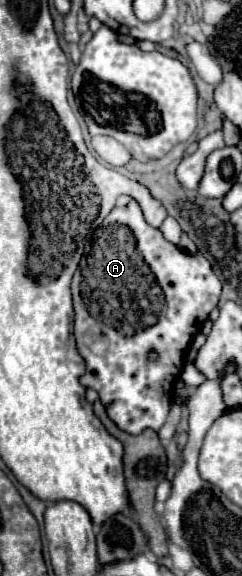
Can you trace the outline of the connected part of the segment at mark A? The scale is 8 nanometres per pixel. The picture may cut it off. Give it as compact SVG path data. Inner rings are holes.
M130 201L126 207L114 207L108 217L100 223L100 227L94 231L92 235L92 243L90 243L90 251L82 255L82 261L80 261L80 267L72 279L72 303L74 303L74 337L76 337L76 345L78 345L78 351L80 355L84 357L86 361L86 373L82 375L80 383L86 387L86 389L94 389L98 391L100 395L100 401L102 405L106 407L106 413L110 415L110 419L114 419L114 423L118 423L118 427L122 427L122 431L126 433L132 433L132 435L138 435L142 433L144 429L154 429L158 431L164 423L166 423L166 417L168 417L168 411L170 411L170 405L172 405L172 389L174 389L174 383L182 371L182 363L184 363L184 355L186 355L186 349L188 345L192 343L194 335L202 329L204 321L208 319L210 311L218 305L220 301L220 293L222 293L222 283L220 279L214 275L212 271L212 265L208 263L208 259L202 255L202 253L196 253L196 255L190 255L186 251L180 251L176 245L172 245L170 241L166 241L160 233L160 229L152 227L146 223L144 215L142 215L142 209L136 201ZM150 349L156 349L160 353L160 359L158 361L148 361L146 353Z

